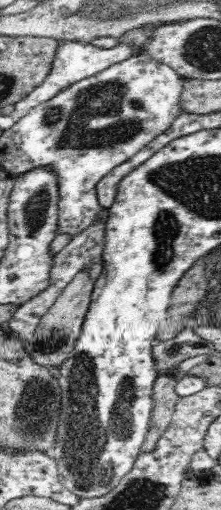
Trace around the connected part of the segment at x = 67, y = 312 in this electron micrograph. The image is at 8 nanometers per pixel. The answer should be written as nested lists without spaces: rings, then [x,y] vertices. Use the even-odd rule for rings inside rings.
[[[88,268],[80,270],[62,290],[53,306],[41,317],[34,332],[36,339],[34,339],[34,343],[30,343],[30,347],[26,347],[26,351],[34,362],[46,367],[59,367],[73,352],[75,343],[82,333],[82,323],[84,323],[84,317],[86,317],[86,311],[90,305],[94,283],[94,278],[90,276]]]

